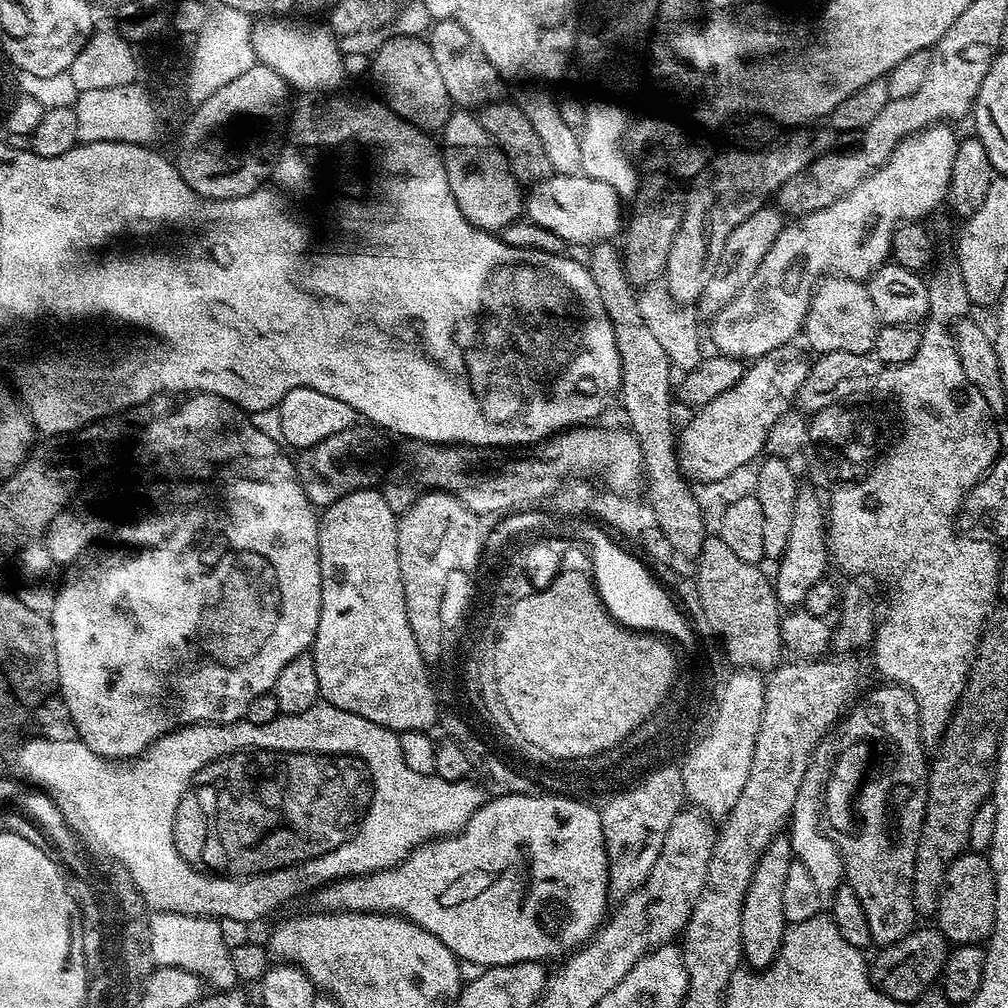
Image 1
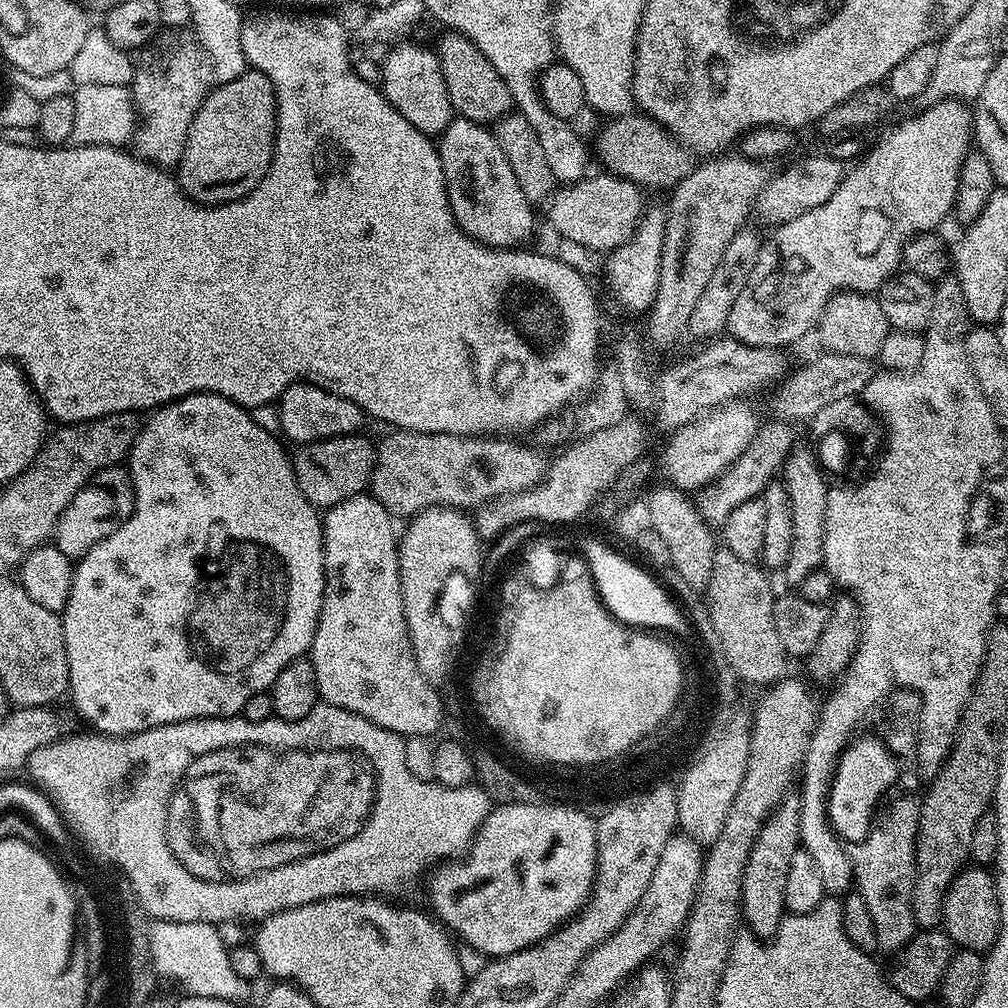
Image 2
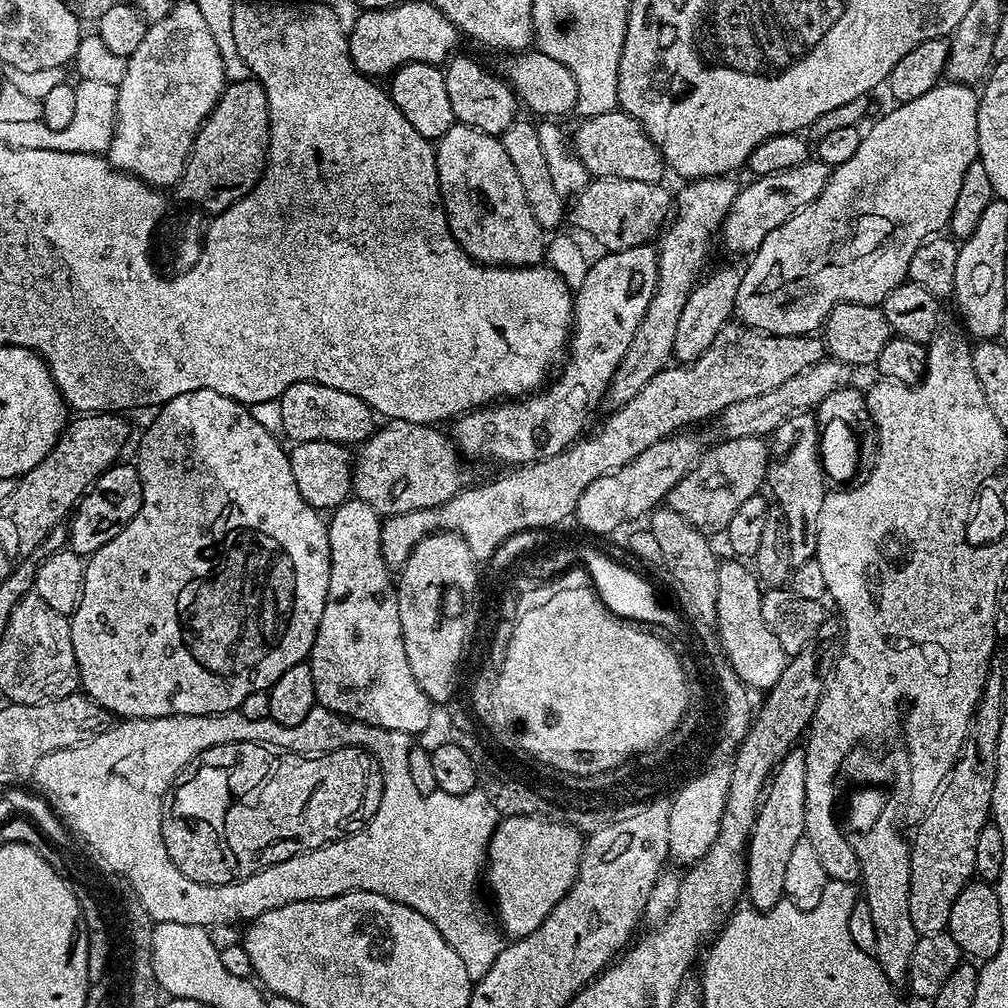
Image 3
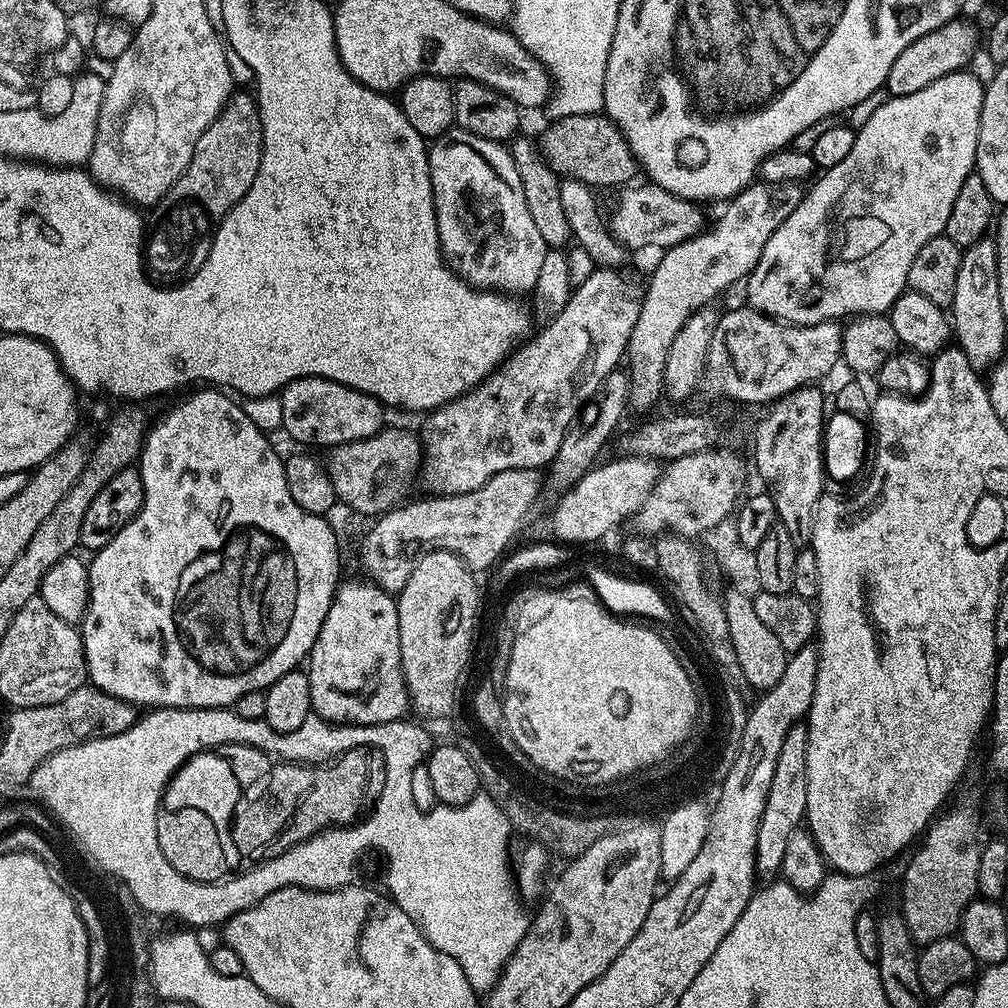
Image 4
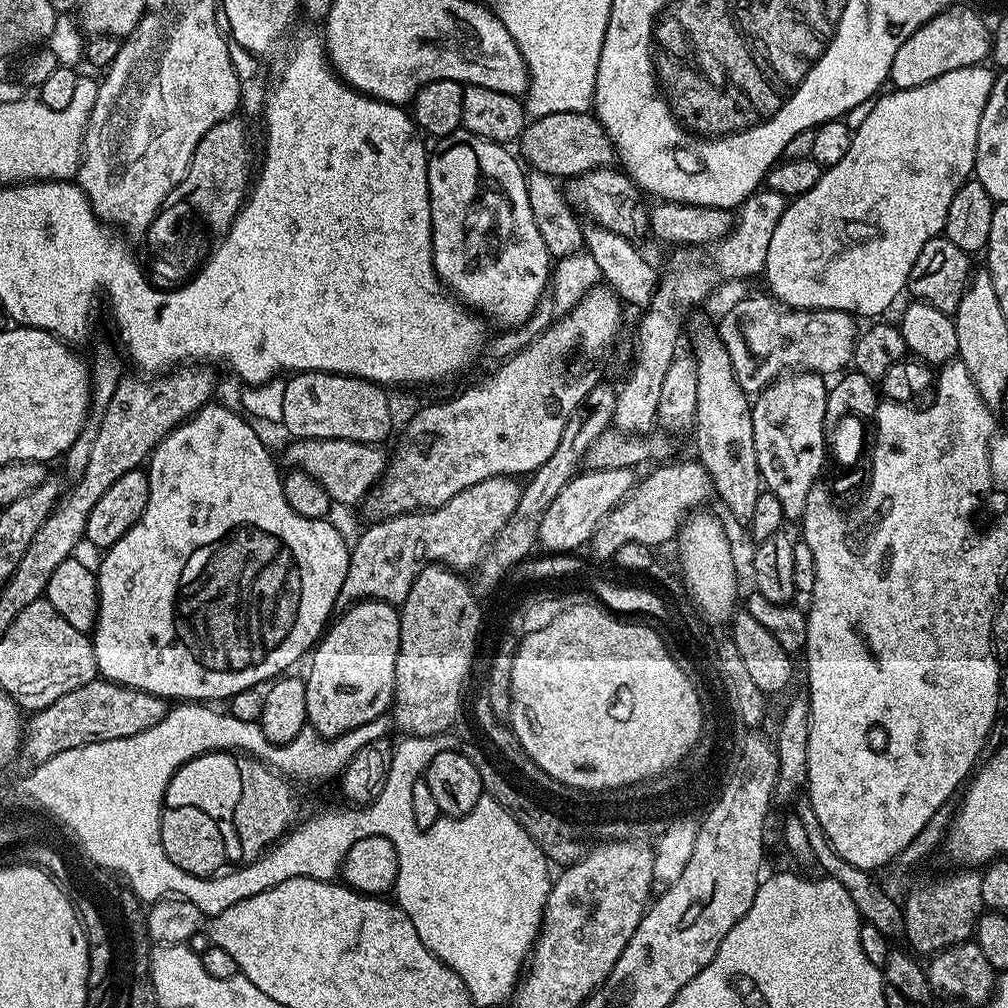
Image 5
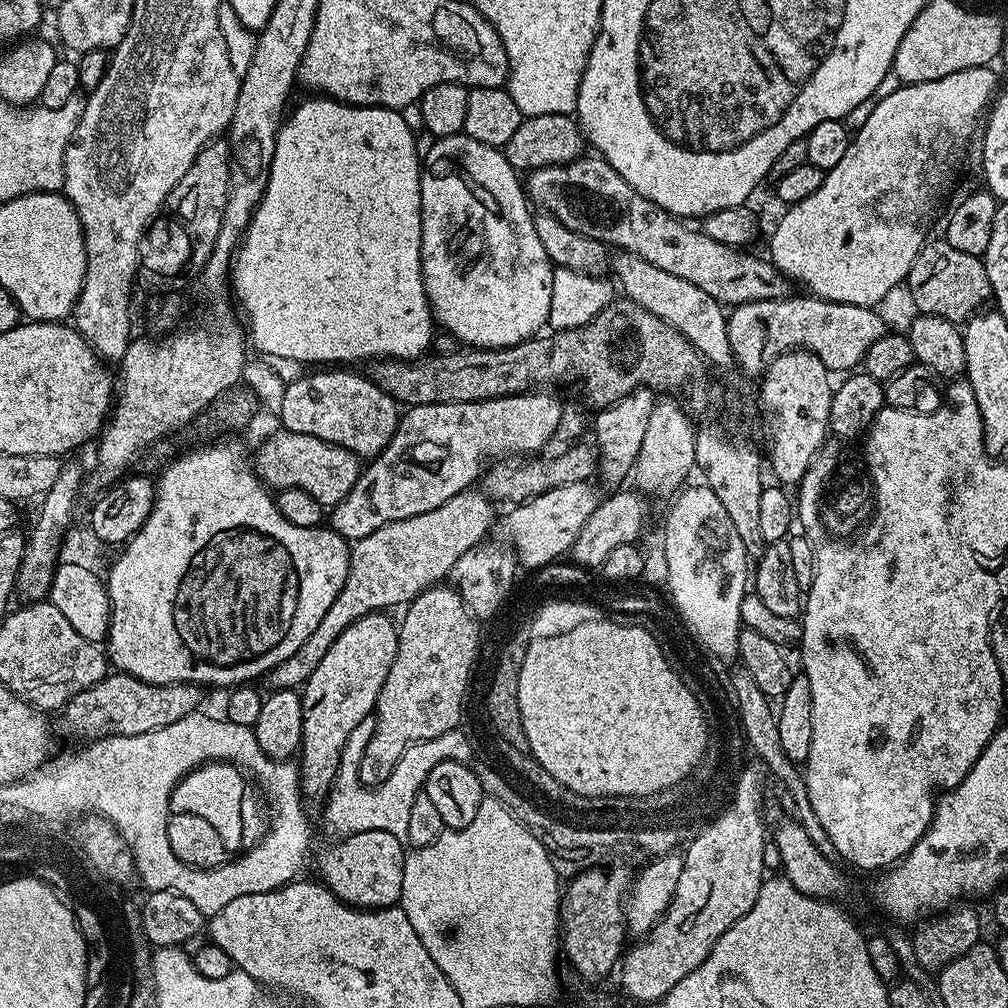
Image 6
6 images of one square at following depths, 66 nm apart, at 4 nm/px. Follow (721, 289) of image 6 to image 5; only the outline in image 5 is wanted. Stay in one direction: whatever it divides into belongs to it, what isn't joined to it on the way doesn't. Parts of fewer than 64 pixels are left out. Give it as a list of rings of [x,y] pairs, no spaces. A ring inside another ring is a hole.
[[[617,167],[595,168],[586,174],[567,177],[562,188],[564,199],[577,213],[583,214],[591,223],[602,226],[614,234],[622,234],[635,241],[636,236],[647,233],[650,228],[650,212],[647,207],[636,204],[642,197],[641,189],[636,187],[631,176]]]

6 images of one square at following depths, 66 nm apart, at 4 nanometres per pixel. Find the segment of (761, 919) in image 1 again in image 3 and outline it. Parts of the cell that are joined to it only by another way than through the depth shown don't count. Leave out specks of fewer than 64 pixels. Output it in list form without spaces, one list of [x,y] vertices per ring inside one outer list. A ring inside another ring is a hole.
[[[793,746],[776,765],[760,801],[760,810],[748,839],[744,861],[746,900],[757,910],[767,910],[785,899],[786,865],[790,850],[805,839],[806,826],[806,754],[803,747]]]

